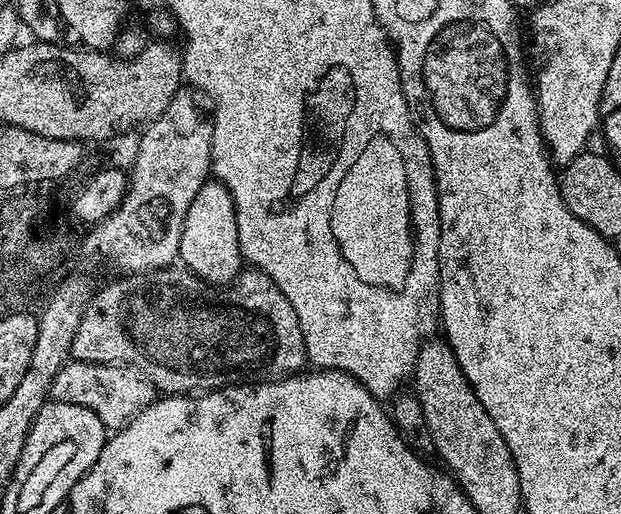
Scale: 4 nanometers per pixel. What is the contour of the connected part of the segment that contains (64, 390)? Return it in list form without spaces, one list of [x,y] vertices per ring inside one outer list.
[[[69,359],[54,376],[50,396],[58,402],[86,406],[86,410],[98,414],[105,429],[119,430],[126,427],[143,408],[149,408],[152,401],[157,399],[158,392],[150,381],[125,365],[87,364],[81,360]]]

